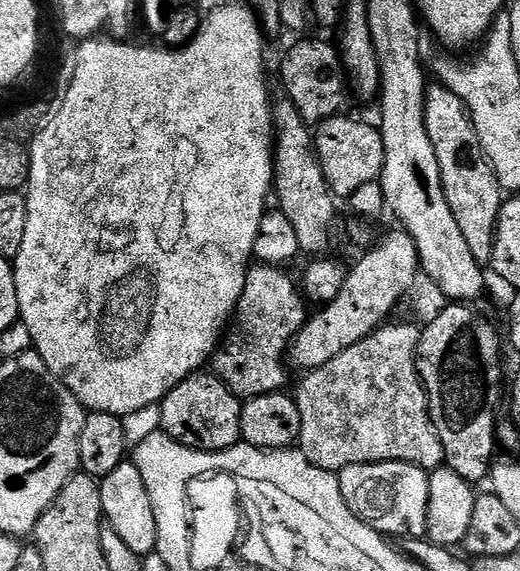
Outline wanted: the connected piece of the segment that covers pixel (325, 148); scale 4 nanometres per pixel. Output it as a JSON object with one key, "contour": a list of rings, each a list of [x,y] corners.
{"contour":[[[350,114],[334,116],[317,125],[313,141],[327,186],[335,197],[349,198],[360,186],[373,184],[381,177],[386,155],[381,131],[375,125],[373,128],[362,120],[353,120]]]}

